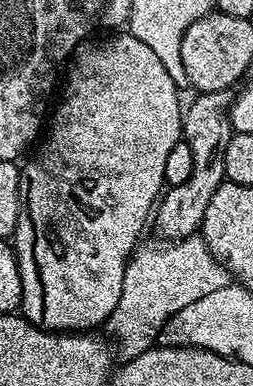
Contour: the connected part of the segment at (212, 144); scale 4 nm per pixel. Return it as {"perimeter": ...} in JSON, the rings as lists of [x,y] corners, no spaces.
{"perimeter":[[[201,92],[192,105],[182,112],[182,138],[190,146],[194,154],[194,170],[190,170],[190,178],[182,182],[182,186],[168,188],[159,197],[154,208],[154,224],[156,220],[157,237],[168,242],[179,242],[187,236],[195,236],[201,231],[206,206],[210,206],[210,198],[225,183],[224,155],[230,138],[234,135],[232,123],[228,120],[228,110],[232,106],[233,93]]]}

